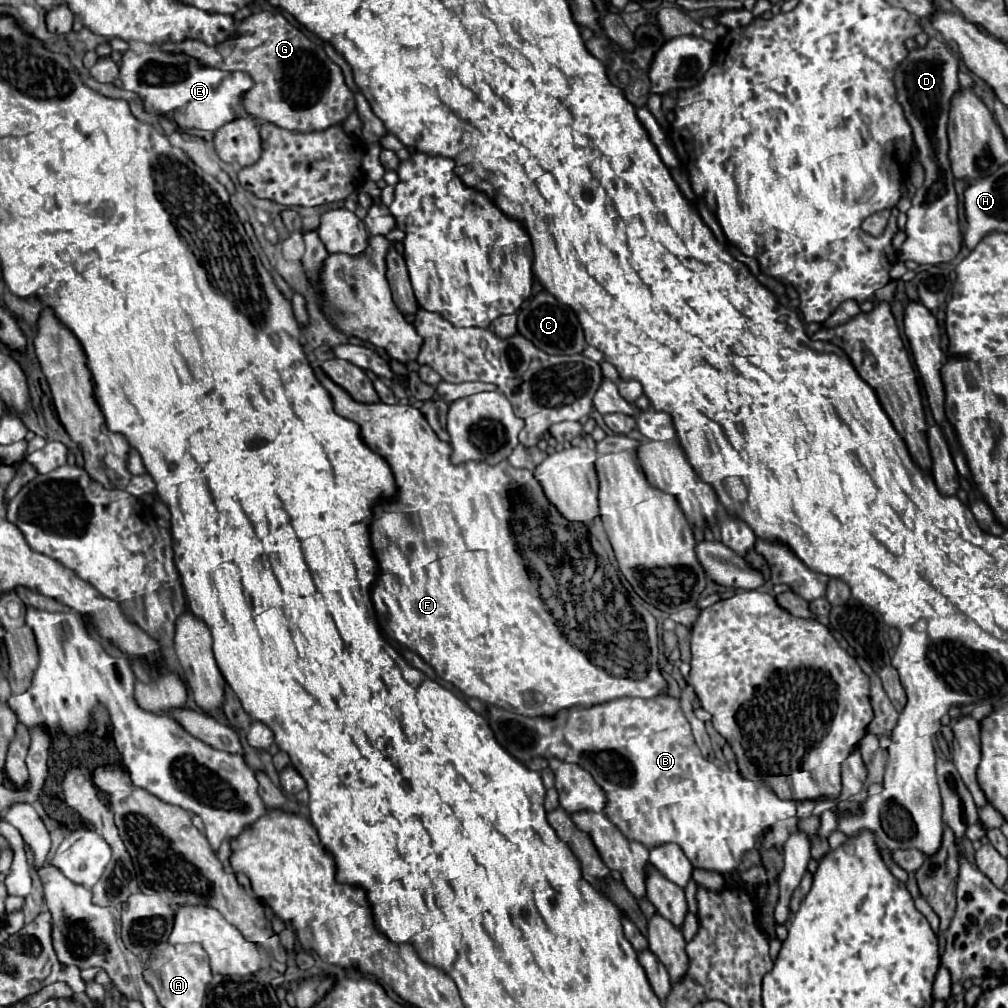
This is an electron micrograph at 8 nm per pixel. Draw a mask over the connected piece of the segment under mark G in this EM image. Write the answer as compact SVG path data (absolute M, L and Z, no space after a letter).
M260 11L246 17L238 25L238 37L214 47L186 39L182 43L164 43L160 49L190 55L204 67L250 75L254 85L242 95L242 109L256 119L270 121L288 131L324 131L330 125L342 123L356 107L340 67L326 55L324 47L310 41L278 11Z

